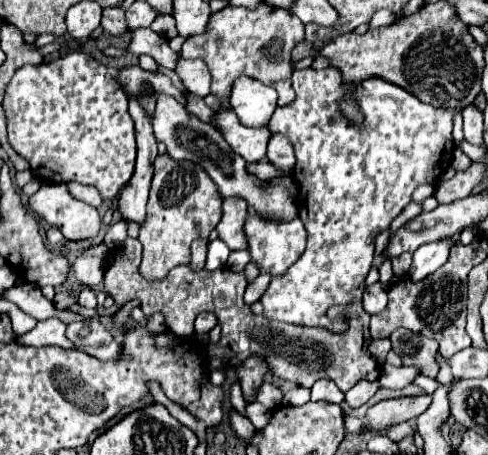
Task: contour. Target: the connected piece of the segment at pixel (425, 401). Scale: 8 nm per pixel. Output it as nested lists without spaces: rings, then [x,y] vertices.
[[[418,395],[418,397],[400,397],[400,399],[388,399],[380,401],[366,413],[366,435],[380,433],[392,425],[400,425],[404,421],[412,421],[420,417],[432,403],[430,395]]]

